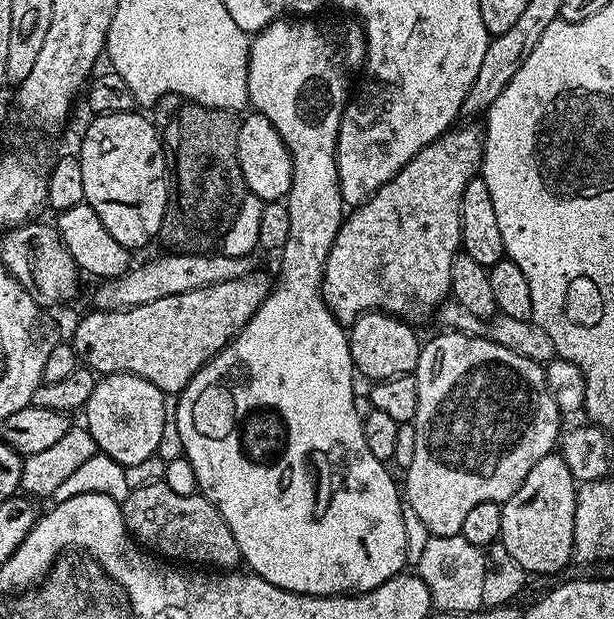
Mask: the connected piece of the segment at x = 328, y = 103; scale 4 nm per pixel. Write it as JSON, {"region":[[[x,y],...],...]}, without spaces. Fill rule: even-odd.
{"region":[[[299,17],[276,19],[250,40],[251,52],[247,66],[248,104],[258,114],[264,115],[273,125],[273,129],[277,129],[277,133],[281,133],[281,141],[285,141],[293,165],[293,181],[285,200],[289,209],[289,241],[285,241],[282,252],[278,256],[278,259],[280,258],[279,280],[276,283],[274,280],[265,301],[259,306],[257,313],[253,313],[253,317],[242,327],[239,334],[194,375],[185,390],[179,392],[176,415],[183,454],[189,464],[193,465],[198,494],[205,496],[219,510],[225,525],[229,525],[233,533],[233,541],[237,541],[242,562],[248,563],[251,566],[248,568],[254,574],[260,575],[265,581],[286,591],[302,595],[349,595],[377,589],[377,585],[389,581],[394,575],[404,570],[407,563],[405,521],[403,520],[405,503],[401,498],[400,484],[398,487],[394,477],[387,472],[388,464],[377,461],[377,457],[369,453],[369,445],[365,445],[363,419],[353,409],[357,388],[351,382],[357,379],[357,372],[347,344],[349,335],[344,324],[335,318],[335,315],[327,308],[327,302],[323,300],[325,261],[339,232],[339,226],[343,224],[345,218],[345,204],[339,188],[335,150],[343,108],[349,102],[349,94],[347,95],[347,83],[343,80],[347,71],[335,60],[334,45],[327,40],[326,33],[317,24],[311,22],[315,21],[304,21]]]}

